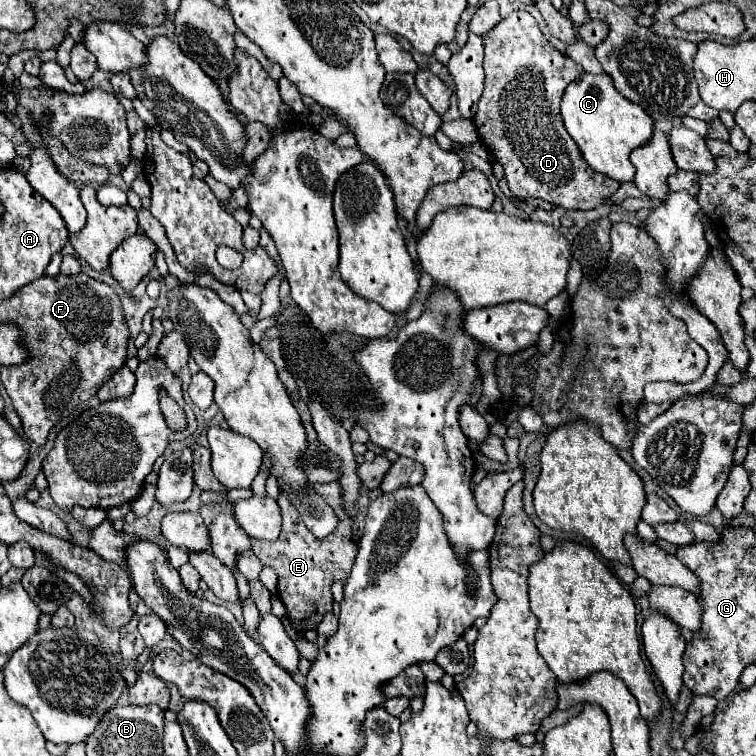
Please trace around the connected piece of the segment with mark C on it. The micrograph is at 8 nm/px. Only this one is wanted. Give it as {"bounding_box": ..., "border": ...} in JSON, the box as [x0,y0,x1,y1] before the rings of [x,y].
{"bounding_box":[560,74,652,182],"border":[[[582,74],[580,80],[572,82],[562,98],[562,106],[560,106],[560,114],[564,120],[564,126],[568,130],[568,134],[574,138],[574,142],[578,144],[584,160],[588,162],[588,166],[592,166],[596,172],[602,172],[618,182],[630,182],[636,174],[636,168],[632,166],[632,162],[628,160],[630,152],[634,148],[638,148],[640,144],[646,144],[652,138],[652,118],[644,112],[644,108],[640,108],[638,104],[630,102],[628,98],[624,98],[612,84],[612,78],[606,74]]]}

